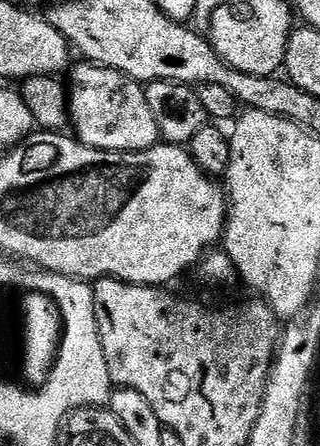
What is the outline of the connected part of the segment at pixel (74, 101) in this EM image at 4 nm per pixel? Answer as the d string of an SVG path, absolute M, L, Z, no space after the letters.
M73 65L70 70L72 88L70 86L68 109L71 129L76 129L75 137L82 145L127 152L148 150L161 141L158 120L154 120L154 112L150 112L150 104L146 104L141 83L108 66L80 65L84 66Z

